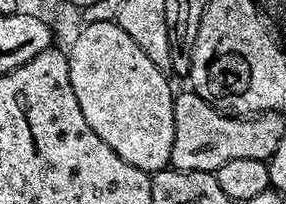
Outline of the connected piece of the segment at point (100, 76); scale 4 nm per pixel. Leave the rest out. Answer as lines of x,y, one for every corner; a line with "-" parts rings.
103,20
93,24
84,24
78,36
71,41
72,49
67,49
70,66
70,86
74,86
74,98
78,98
78,106
82,106
82,115
90,122
90,130
118,154
130,166
138,166
138,170
155,174
169,167
172,162
174,146
174,88
168,85
169,77
142,54
135,42
112,20

